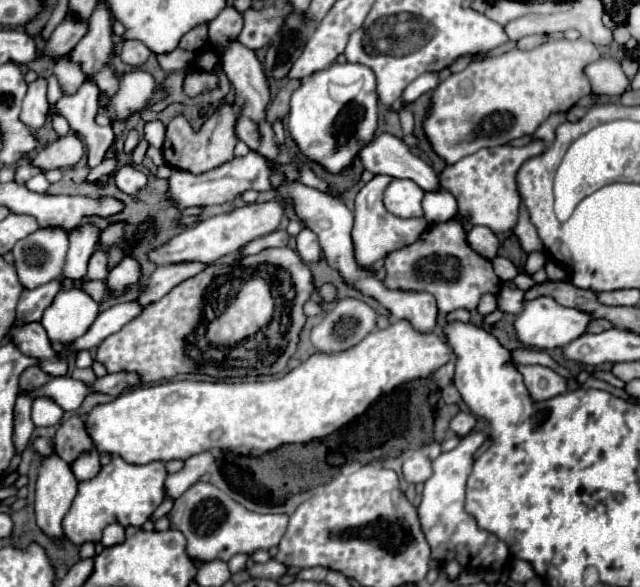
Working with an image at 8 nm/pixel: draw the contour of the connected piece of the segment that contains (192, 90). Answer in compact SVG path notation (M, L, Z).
M193 71L185 79L185 93L191 97L199 95L203 91L209 91L213 87L217 87L217 77L211 73L205 73L205 71Z

